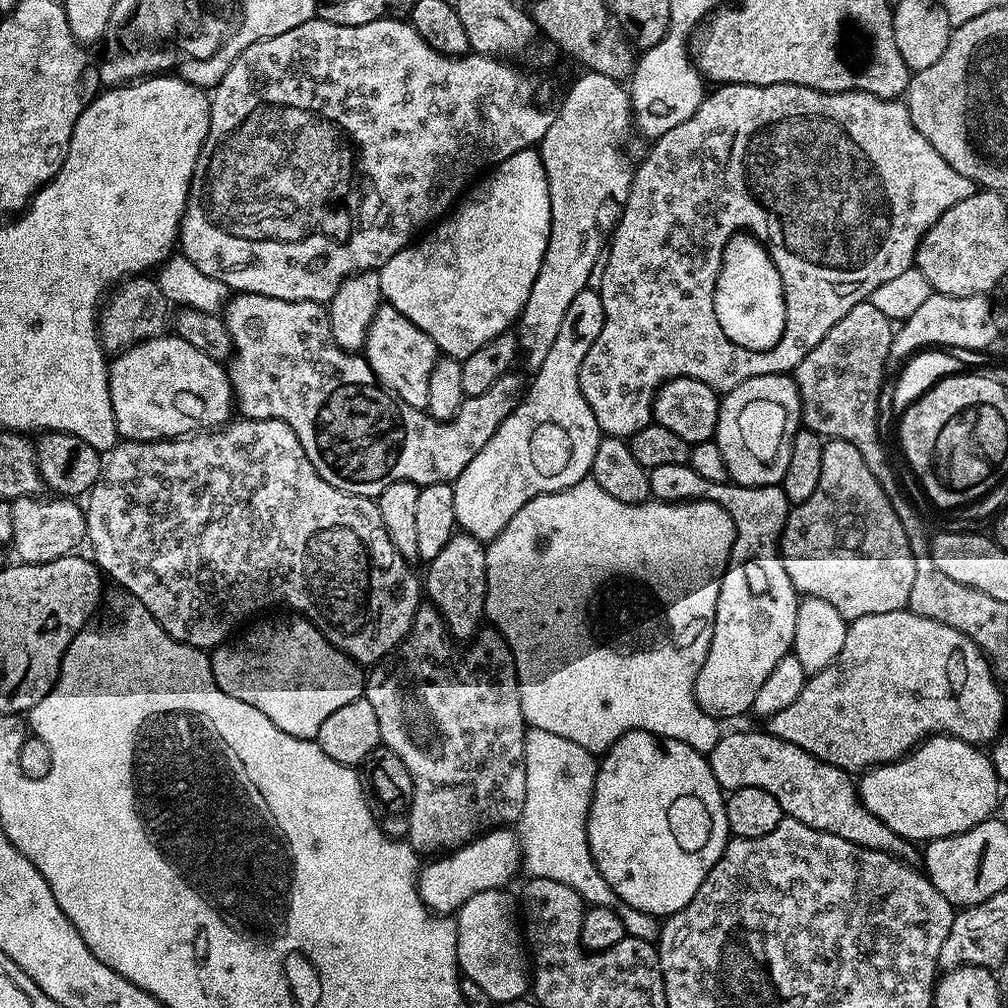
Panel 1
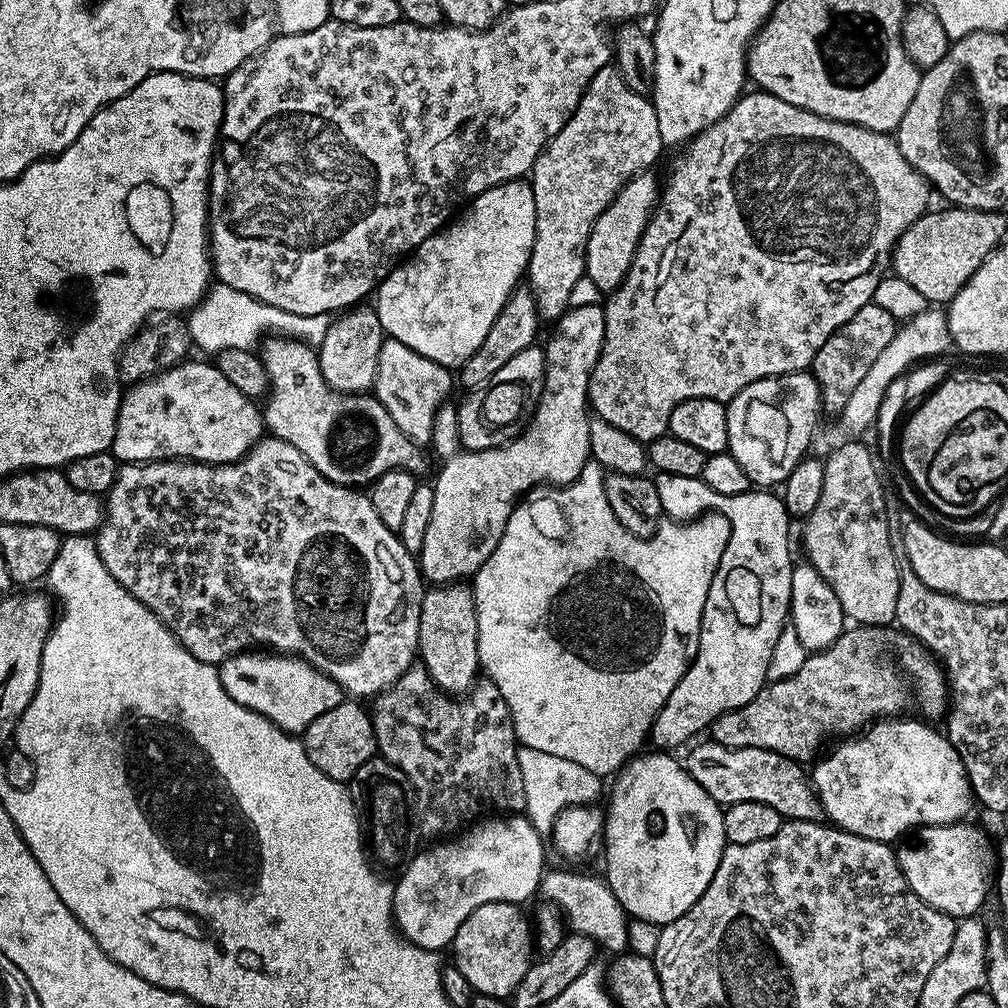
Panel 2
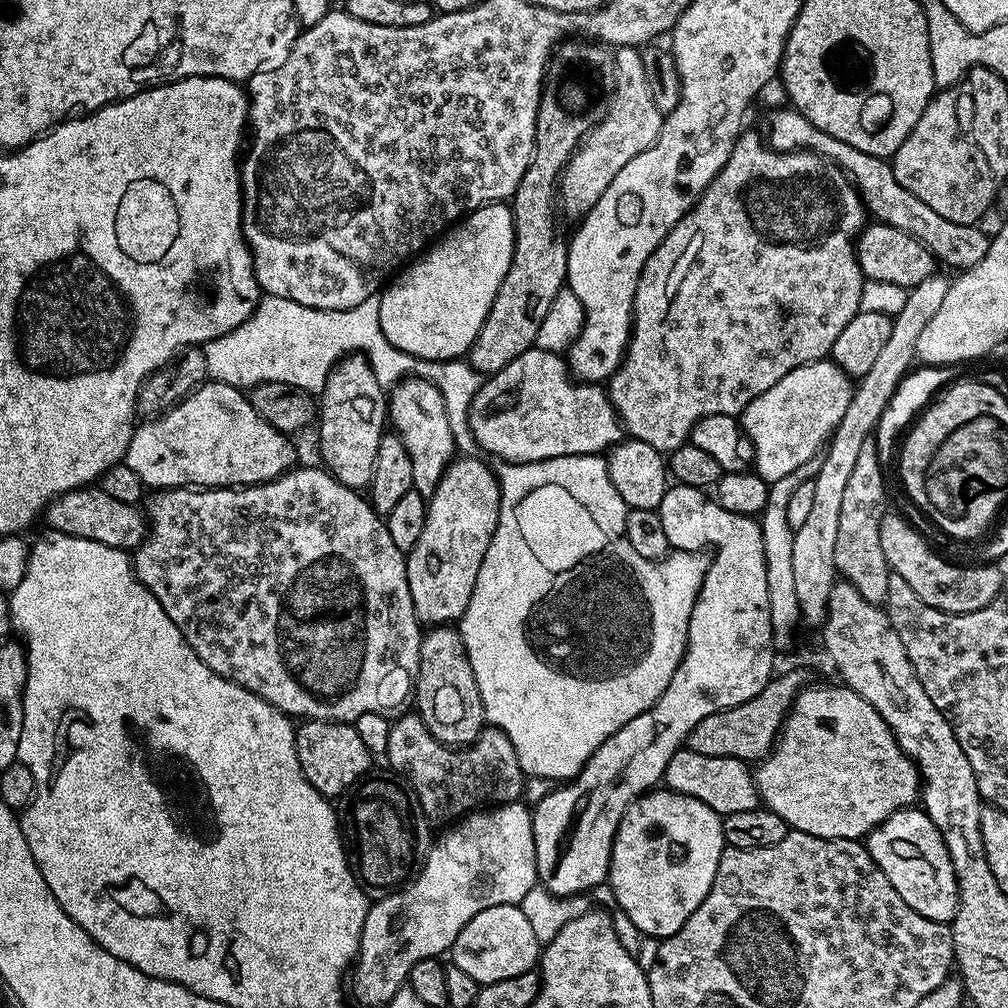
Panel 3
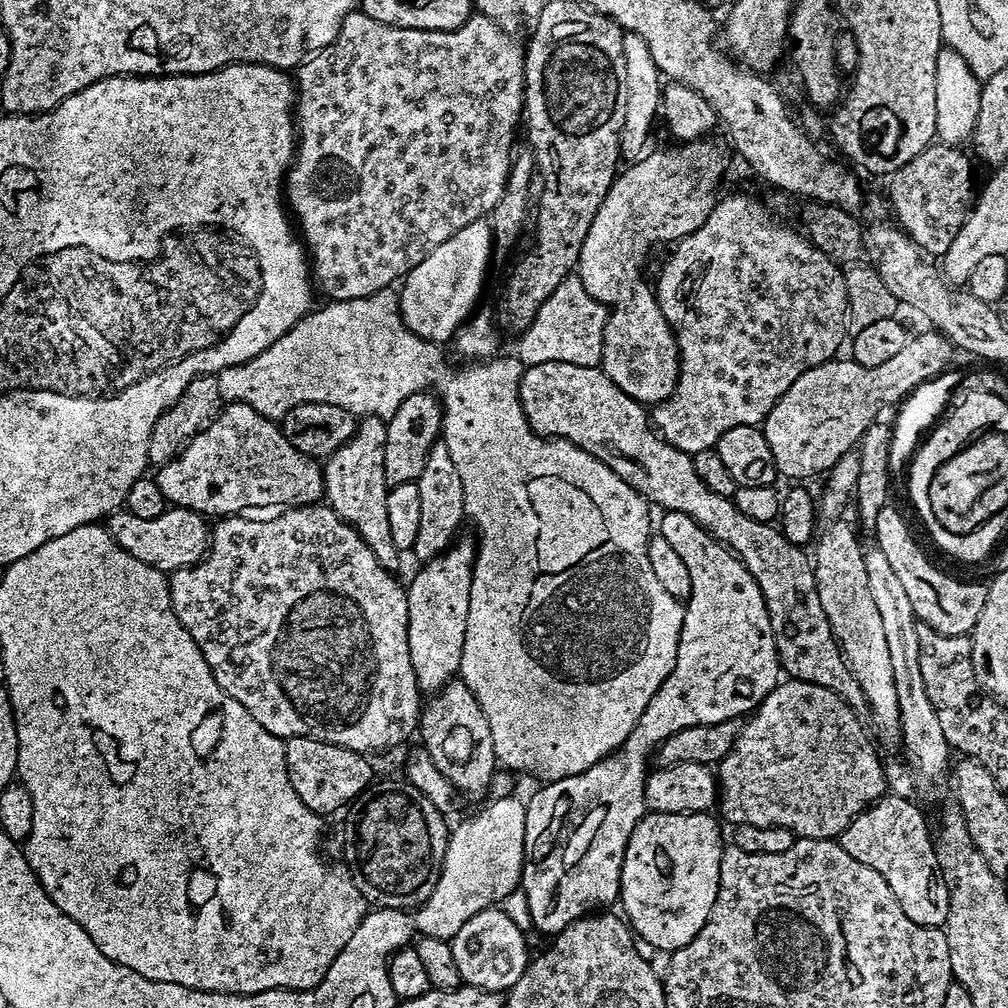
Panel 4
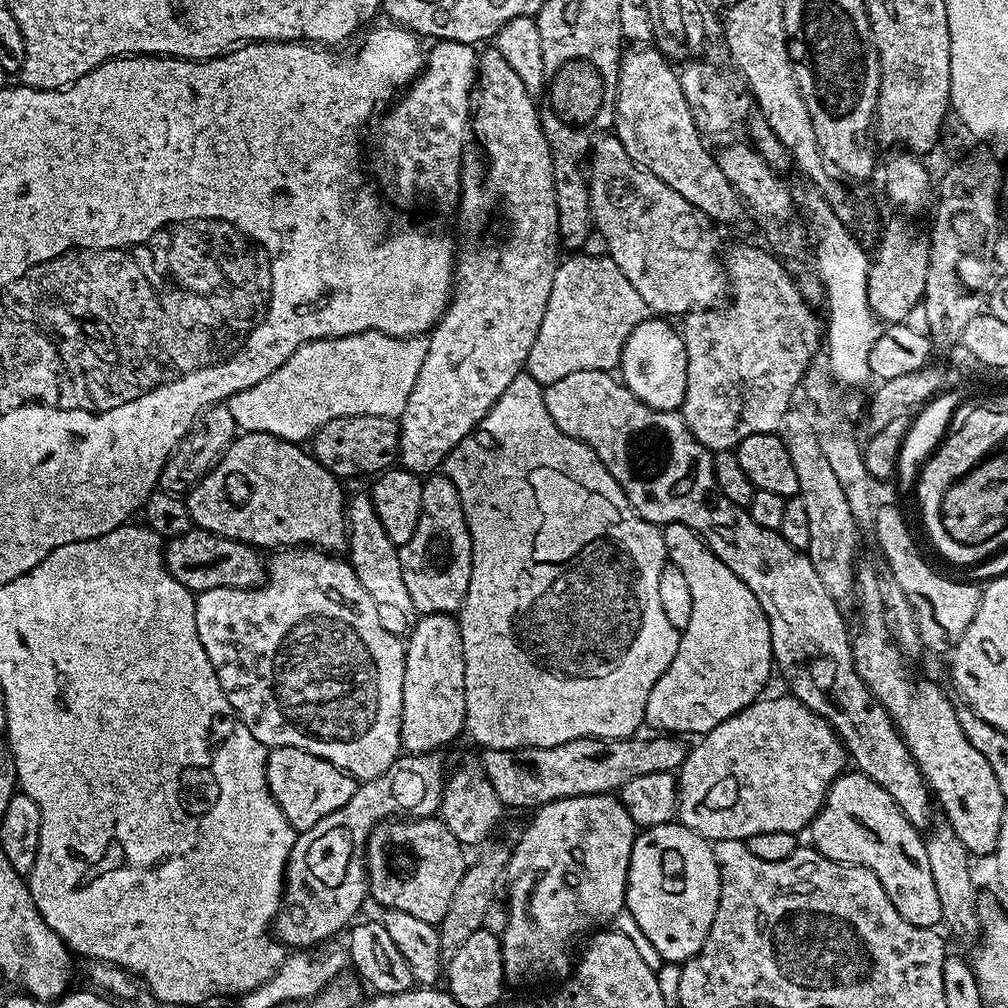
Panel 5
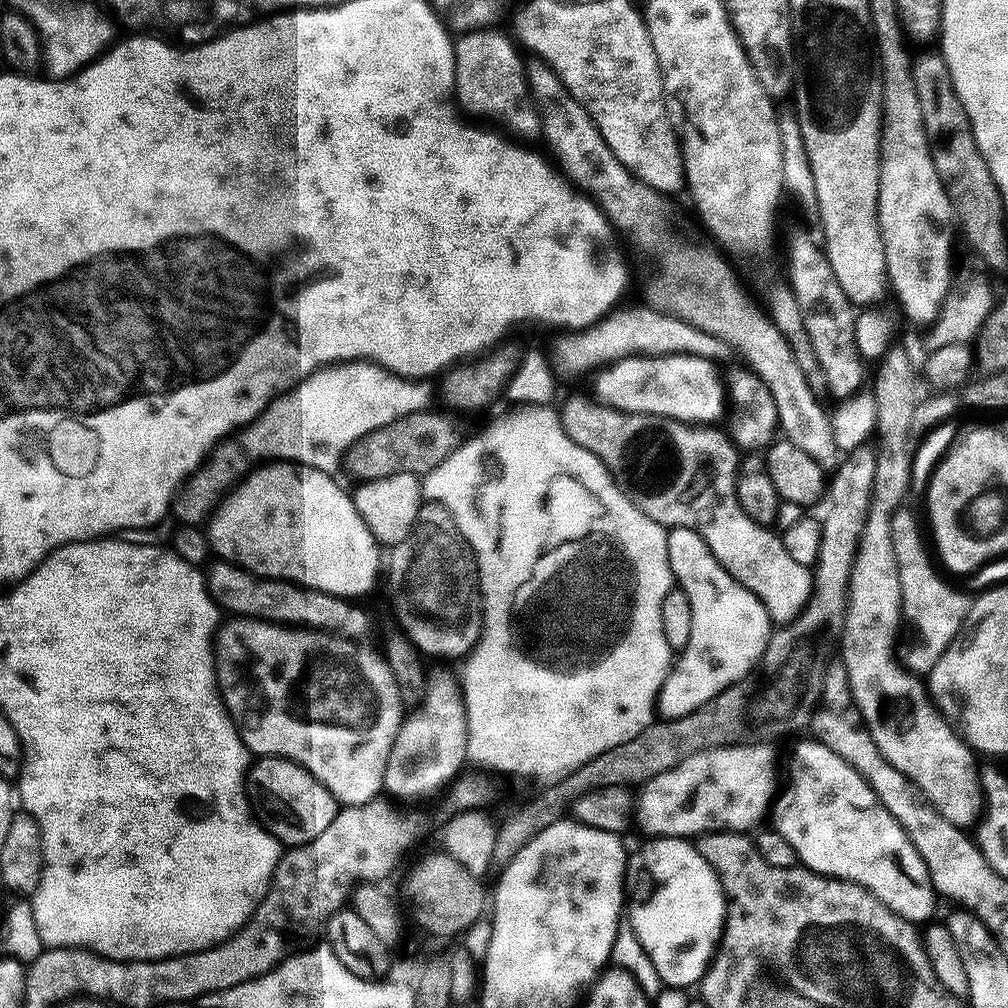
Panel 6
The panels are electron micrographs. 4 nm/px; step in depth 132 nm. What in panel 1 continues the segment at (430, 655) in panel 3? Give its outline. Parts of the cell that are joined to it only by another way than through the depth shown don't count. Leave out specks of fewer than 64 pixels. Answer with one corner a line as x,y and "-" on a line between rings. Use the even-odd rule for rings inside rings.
457,531
450,538
450,542
442,546
438,558
427,561
426,568
428,577
423,577
422,588
427,599
428,596
432,599
429,600
431,607
437,608
440,617
444,619
448,635
456,642
471,641
480,631
485,619
484,599
488,593
485,545
467,532

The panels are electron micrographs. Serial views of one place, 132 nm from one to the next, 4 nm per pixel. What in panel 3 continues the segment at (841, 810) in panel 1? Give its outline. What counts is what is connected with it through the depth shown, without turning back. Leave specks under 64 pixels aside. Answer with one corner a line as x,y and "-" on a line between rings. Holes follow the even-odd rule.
686,746
670,758
663,783
669,792
686,794
690,798
698,798
698,802
706,802
706,806
710,806
710,810
722,818
738,814
738,810
754,810
762,804
753,769
745,761
738,758
710,758
710,754
691,752

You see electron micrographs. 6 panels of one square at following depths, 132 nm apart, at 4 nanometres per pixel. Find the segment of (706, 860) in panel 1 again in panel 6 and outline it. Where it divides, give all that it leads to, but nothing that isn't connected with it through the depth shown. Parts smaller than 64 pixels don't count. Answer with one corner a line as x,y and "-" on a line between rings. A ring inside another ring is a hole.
657,836
649,839
635,853
631,853
626,873
630,884
630,899
626,904
626,920
637,936
642,950
649,956
661,981
670,988
685,990
699,985
700,979
712,957
716,954
716,945
724,933
726,901
724,891
715,870
702,858
695,843
678,836

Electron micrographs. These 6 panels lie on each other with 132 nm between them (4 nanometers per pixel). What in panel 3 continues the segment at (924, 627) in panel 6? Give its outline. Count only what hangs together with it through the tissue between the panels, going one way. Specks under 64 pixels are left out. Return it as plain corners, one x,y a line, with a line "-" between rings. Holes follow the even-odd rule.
892,510
885,511
882,526
878,530
878,538
882,538
882,554
886,554
889,569
895,575
906,578
910,582
914,594
922,598
930,606
943,612
969,612
982,610
993,603
1004,584
1004,576
997,565
992,562
979,562
973,568
959,568
948,560
943,560
932,548

